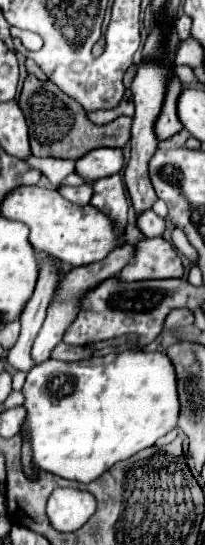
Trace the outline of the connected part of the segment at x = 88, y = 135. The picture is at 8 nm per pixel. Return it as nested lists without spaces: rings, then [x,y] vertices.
[[[28,73],[24,81],[18,103],[26,117],[30,129],[30,147],[36,157],[62,157],[76,161],[96,147],[124,147],[130,139],[132,117],[118,117],[106,127],[94,125],[88,121],[84,107],[78,105],[78,101],[62,93],[58,85],[52,85],[52,81],[40,81],[32,73]]]

